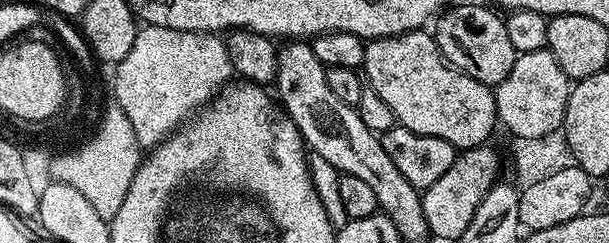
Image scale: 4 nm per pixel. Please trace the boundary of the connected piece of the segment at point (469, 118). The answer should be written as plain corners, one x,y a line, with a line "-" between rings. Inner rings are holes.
424,29
412,30
406,34
396,34
386,38
371,38
365,42
365,61
363,78
379,97
395,112
397,122
411,132
423,136
439,136
439,140
447,140
459,152
474,150
476,146
486,145
493,134
493,126
498,125
495,93
490,87
467,76
462,70
455,69
437,47
436,37

